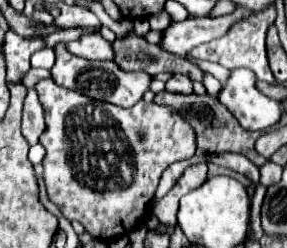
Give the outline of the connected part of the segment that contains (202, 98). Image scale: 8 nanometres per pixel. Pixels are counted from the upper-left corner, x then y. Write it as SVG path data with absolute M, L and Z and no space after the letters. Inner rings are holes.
M158 93L154 97L154 103L158 105L170 105L170 107L176 107L176 109L182 109L186 113L186 117L192 119L192 127L196 131L196 143L198 143L198 149L204 151L204 153L220 153L220 151L232 151L232 153L242 153L246 155L256 167L260 167L262 163L270 161L262 155L256 153L254 149L254 143L256 143L256 133L250 133L246 129L242 129L236 121L236 117L220 103L216 101L214 97L210 95L180 95L180 93Z

